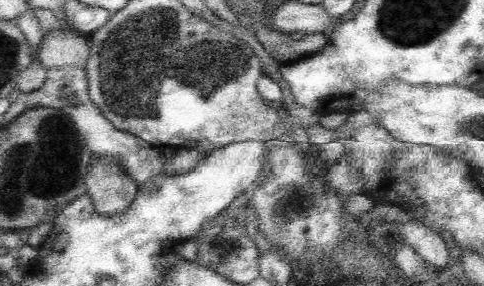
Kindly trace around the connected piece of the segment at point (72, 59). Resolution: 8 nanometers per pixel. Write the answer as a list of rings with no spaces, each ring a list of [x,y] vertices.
[[[55,26],[44,32],[35,57],[46,68],[85,64],[89,58],[89,35],[68,26]]]

